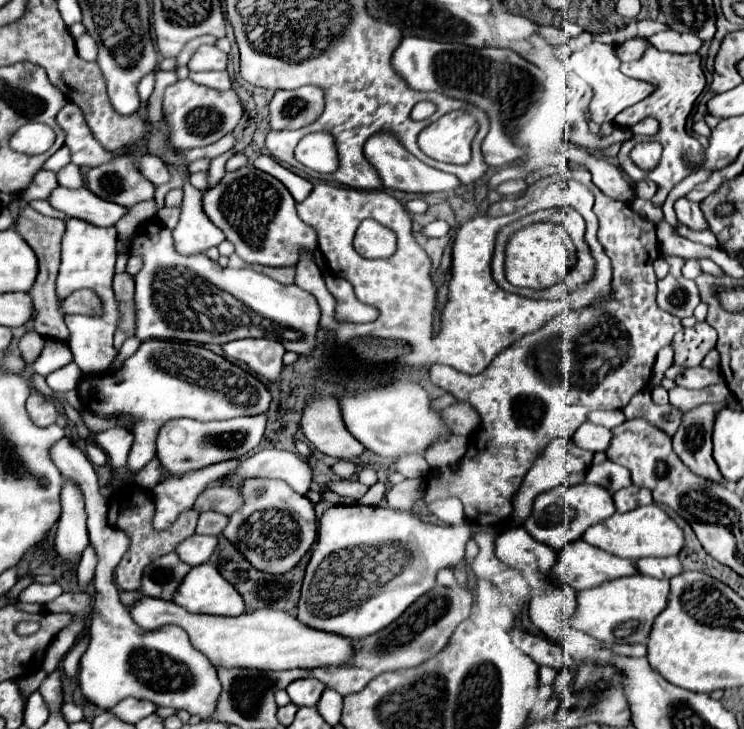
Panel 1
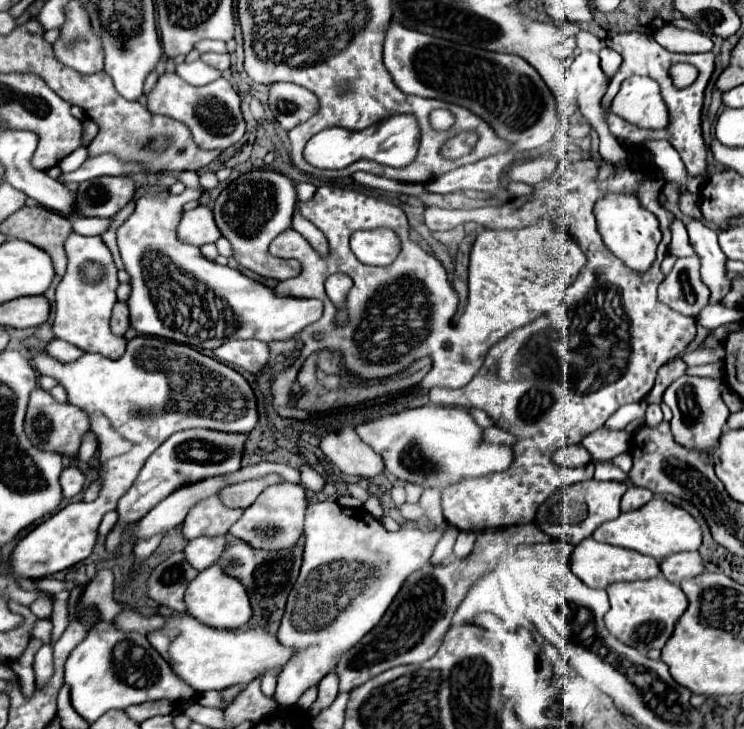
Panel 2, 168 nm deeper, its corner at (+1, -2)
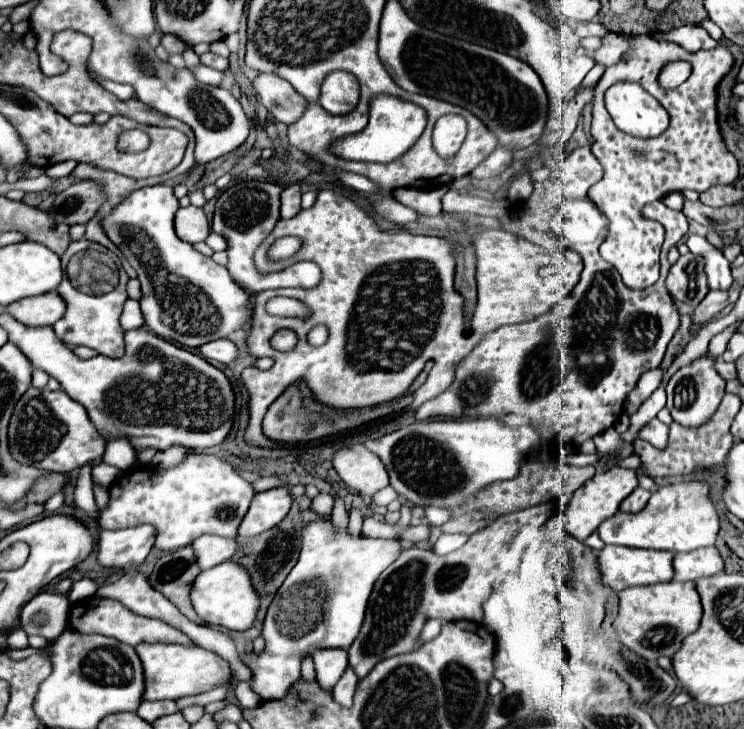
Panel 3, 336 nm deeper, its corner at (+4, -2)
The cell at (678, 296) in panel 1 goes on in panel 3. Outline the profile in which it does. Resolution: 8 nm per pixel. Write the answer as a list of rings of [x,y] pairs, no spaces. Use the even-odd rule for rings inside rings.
[[[691,252],[679,256],[667,274],[665,286],[673,298],[695,308],[709,292],[707,278],[703,274],[703,260]]]

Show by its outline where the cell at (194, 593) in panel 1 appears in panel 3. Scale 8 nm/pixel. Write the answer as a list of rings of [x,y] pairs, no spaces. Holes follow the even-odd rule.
[[[223,562],[211,570],[201,572],[193,582],[191,602],[195,612],[205,624],[229,630],[251,628],[259,608],[259,598],[255,598],[255,590],[251,590],[251,580],[247,578],[247,570],[243,570],[243,566],[235,566],[235,562]]]

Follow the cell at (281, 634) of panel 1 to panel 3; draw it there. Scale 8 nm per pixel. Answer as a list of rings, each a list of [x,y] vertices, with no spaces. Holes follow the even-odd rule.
[[[143,642],[135,646],[145,674],[147,674],[147,686],[145,686],[145,696],[143,700],[177,700],[181,696],[193,696],[201,694],[219,686],[225,686],[231,682],[231,666],[225,658],[219,654],[205,650],[197,644],[183,646],[183,644],[150,644]],[[173,646],[173,650],[171,647]]]

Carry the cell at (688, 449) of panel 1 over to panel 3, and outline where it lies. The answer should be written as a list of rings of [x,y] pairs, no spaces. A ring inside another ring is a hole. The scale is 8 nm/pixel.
[[[701,356],[693,364],[681,368],[673,374],[667,384],[667,410],[671,412],[673,420],[685,428],[699,428],[707,424],[713,414],[717,412],[721,398],[725,394],[725,380],[715,372],[713,360]]]

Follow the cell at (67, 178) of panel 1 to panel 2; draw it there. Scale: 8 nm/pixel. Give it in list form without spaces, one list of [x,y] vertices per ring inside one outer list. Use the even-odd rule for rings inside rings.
[[[78,148],[70,156],[66,156],[58,166],[60,166],[62,172],[72,172],[72,170],[78,170],[86,158],[88,158],[88,150],[86,148]]]

